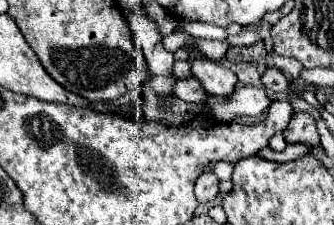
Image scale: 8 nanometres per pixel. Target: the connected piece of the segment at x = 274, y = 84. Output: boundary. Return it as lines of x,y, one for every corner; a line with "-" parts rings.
267,67
267,71
263,73
261,81
263,81
263,85
265,85
267,89
271,89
271,91
275,91
275,93
287,91
287,87
289,87
289,79
287,79
287,77
283,75
283,71
277,69
277,67

